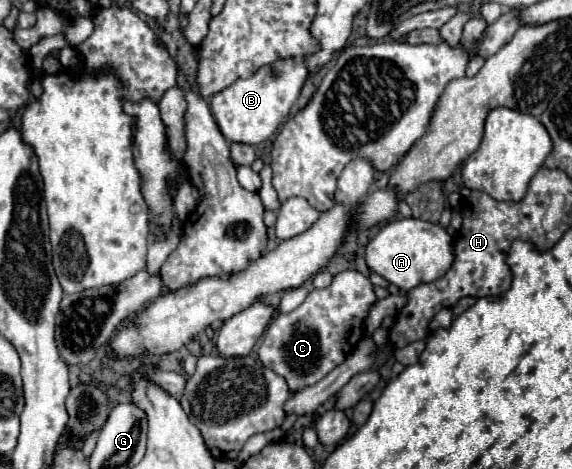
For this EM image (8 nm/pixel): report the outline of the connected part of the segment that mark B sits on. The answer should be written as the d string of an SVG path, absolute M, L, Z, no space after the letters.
M280 59L274 65L262 67L248 79L238 79L224 91L216 93L210 101L212 115L230 143L246 143L246 145L260 145L268 141L276 131L278 125L290 113L290 107L300 95L300 89L306 81L308 73L302 61L296 59Z

